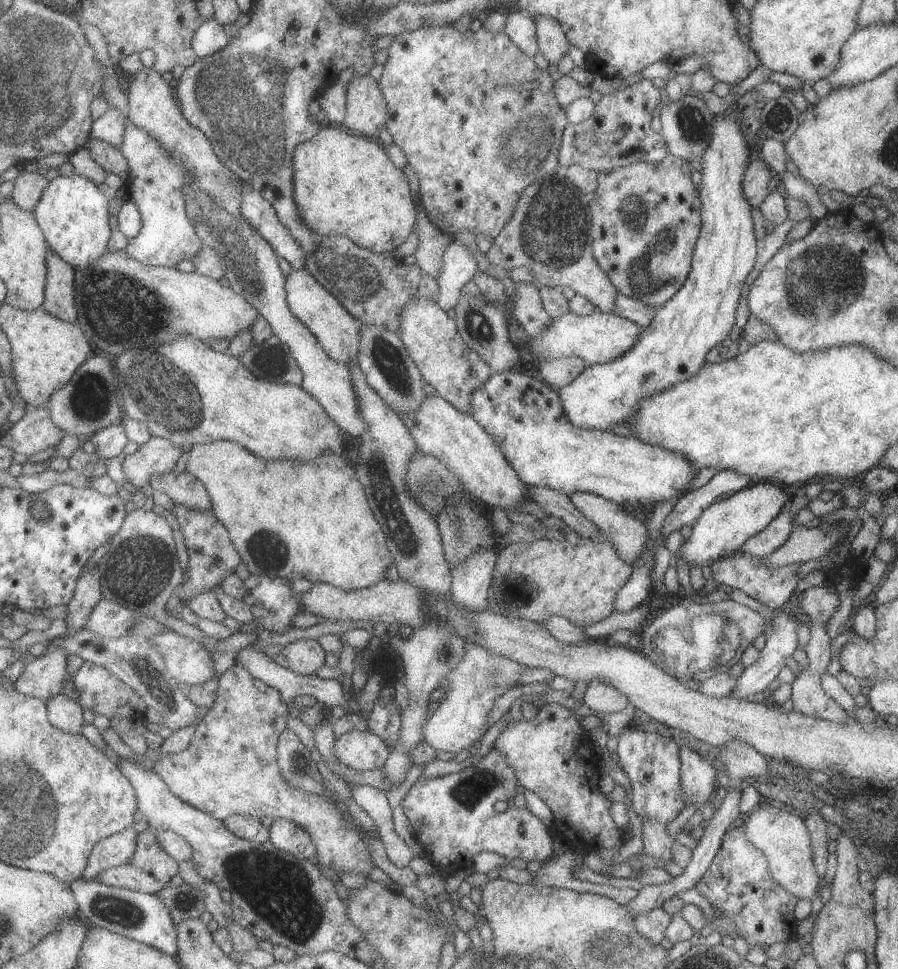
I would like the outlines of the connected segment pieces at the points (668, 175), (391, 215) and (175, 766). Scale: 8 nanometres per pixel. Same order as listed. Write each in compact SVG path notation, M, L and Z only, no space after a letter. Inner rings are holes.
M668 154L658 164L635 162L599 173L599 184L589 203L592 248L597 263L618 293L659 308L687 281L695 244L702 230L702 203L690 177L693 171L690 161Z
M323 124L309 141L297 144L293 150L293 199L299 217L306 227L318 234L342 235L354 244L373 253L393 253L408 240L416 226L417 207L412 202L410 186L404 171L386 154L384 144L378 140L353 134L346 128Z
M238 664L225 670L219 676L218 682L217 702L201 720L192 746L184 752L163 757L157 764L156 772L167 780L181 799L212 813L217 819L225 821L232 815L248 815L257 819L270 816L274 820L288 819L295 822L311 836L320 866L326 866L338 875L348 872L368 877L377 864L370 857L368 844L362 837L363 828L358 820L350 813L343 814L334 799L291 785L279 769L277 746L282 731L286 730L291 707L283 701L280 691L252 676L247 668Z

